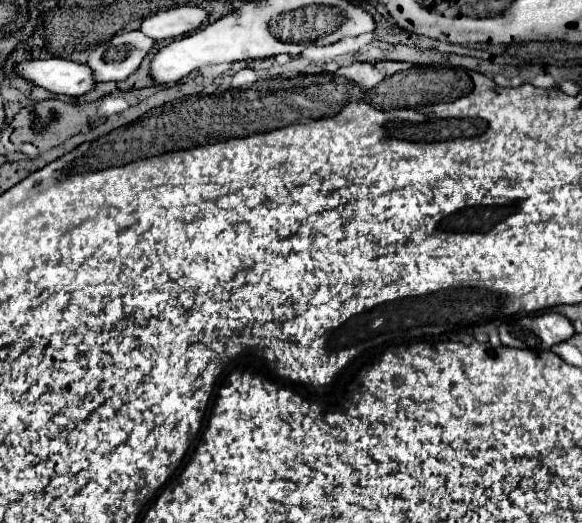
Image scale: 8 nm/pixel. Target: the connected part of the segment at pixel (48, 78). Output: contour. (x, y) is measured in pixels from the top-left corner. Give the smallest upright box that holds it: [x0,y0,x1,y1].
[17,59,97,97]

